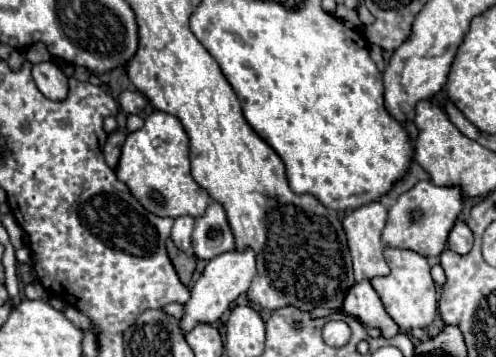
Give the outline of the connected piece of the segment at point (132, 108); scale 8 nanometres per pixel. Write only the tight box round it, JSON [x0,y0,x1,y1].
[120,91,148,113]

